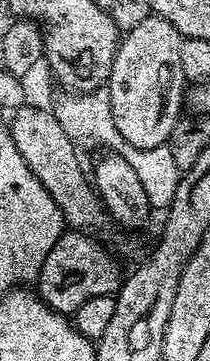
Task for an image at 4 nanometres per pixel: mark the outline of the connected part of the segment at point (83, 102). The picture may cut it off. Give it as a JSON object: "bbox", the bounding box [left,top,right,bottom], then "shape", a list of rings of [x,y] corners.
{"bbox":[53,89,181,212],"shape":[[[106,89],[93,90],[89,94],[67,92],[62,96],[64,98],[59,96],[54,99],[53,113],[55,119],[61,124],[61,128],[65,128],[65,136],[73,139],[76,147],[79,148],[103,145],[104,151],[121,151],[126,163],[133,166],[134,171],[137,172],[138,179],[144,184],[150,209],[155,212],[157,210],[159,212],[166,211],[173,200],[173,192],[177,192],[177,184],[181,177],[181,172],[173,160],[173,152],[169,152],[166,144],[157,148],[142,150],[141,148],[133,148],[133,144],[124,142],[113,124],[113,112],[111,111]]]}

